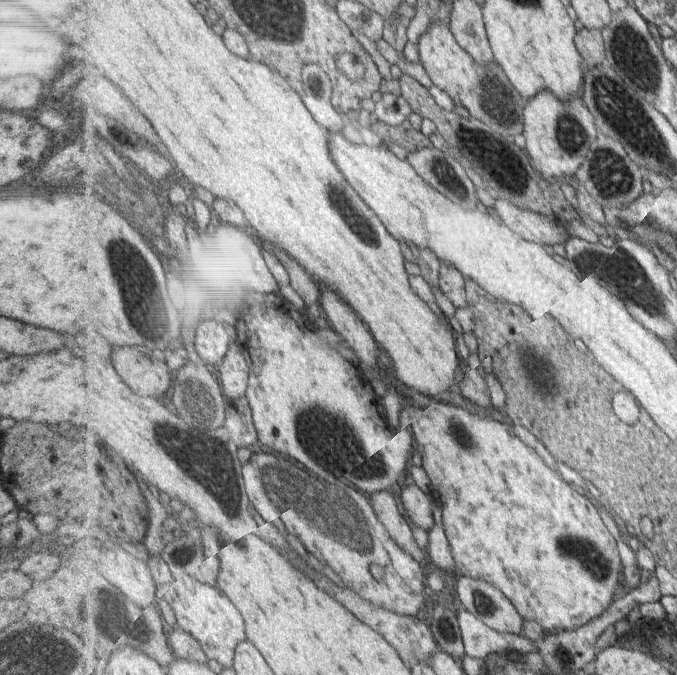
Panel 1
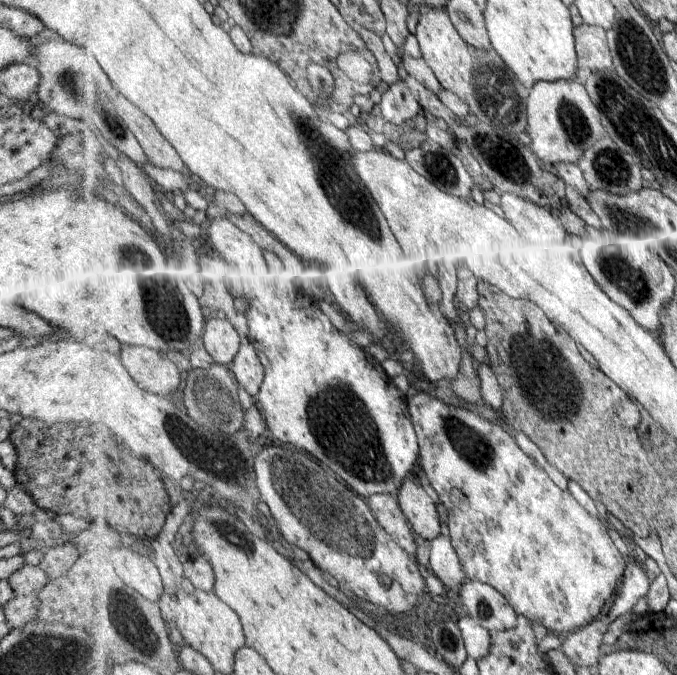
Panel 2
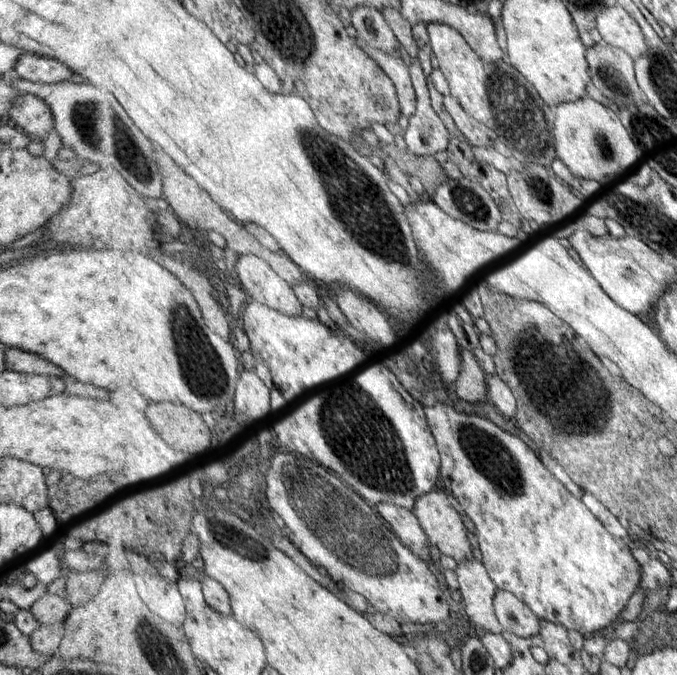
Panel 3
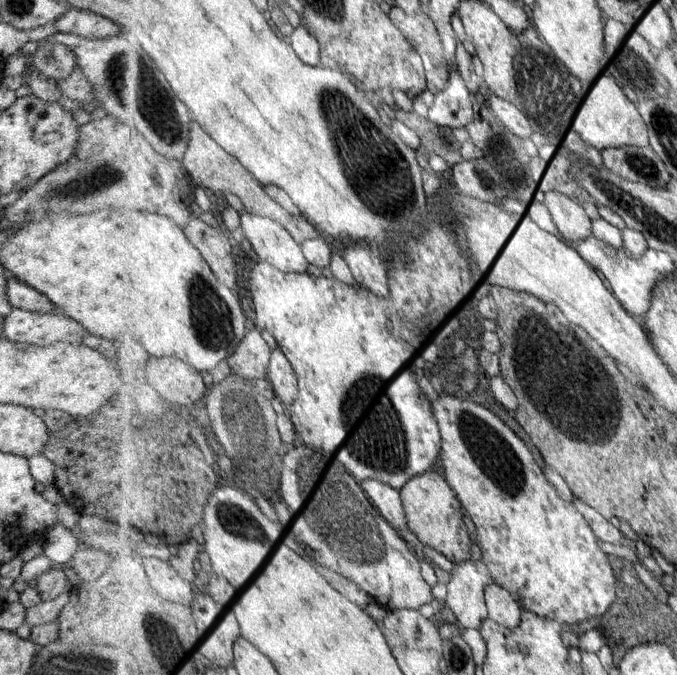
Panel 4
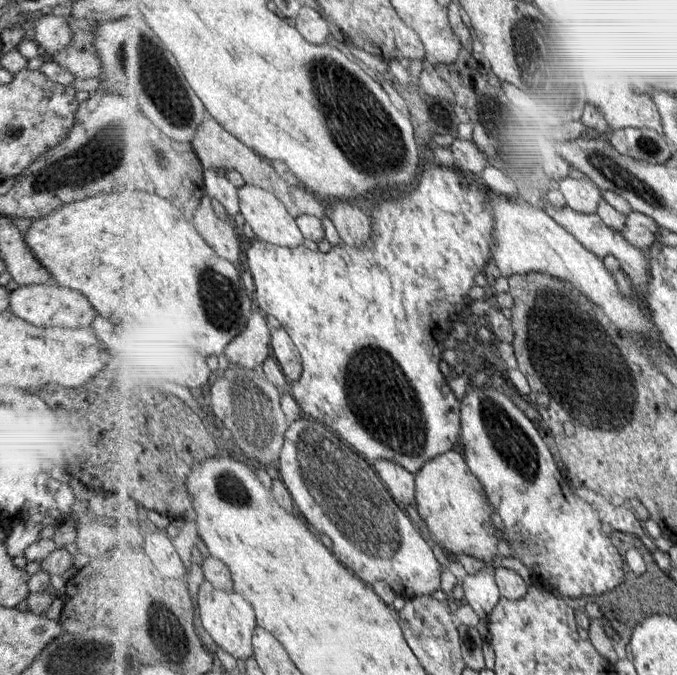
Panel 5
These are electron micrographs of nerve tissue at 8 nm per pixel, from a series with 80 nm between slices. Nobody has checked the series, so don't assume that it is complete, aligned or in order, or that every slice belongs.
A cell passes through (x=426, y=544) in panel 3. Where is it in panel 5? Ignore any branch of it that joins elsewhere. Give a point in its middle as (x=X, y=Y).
(x=403, y=483)

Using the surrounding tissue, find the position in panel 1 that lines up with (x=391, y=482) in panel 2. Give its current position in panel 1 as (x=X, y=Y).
(x=390, y=478)

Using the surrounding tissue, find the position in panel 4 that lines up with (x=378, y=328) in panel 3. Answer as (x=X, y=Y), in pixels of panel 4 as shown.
(x=387, y=296)

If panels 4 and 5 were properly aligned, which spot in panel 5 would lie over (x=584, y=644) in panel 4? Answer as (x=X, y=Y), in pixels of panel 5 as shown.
(x=593, y=625)

